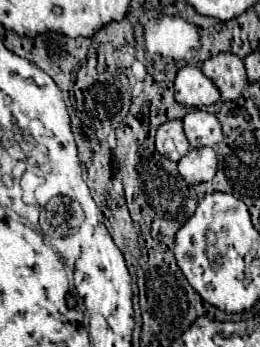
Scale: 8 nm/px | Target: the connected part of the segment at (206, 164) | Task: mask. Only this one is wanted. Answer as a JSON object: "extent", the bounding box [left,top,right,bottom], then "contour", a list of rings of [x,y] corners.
{"extent":[178,147,216,183],"contour":[[[212,147],[190,149],[180,161],[178,171],[188,183],[210,181],[216,175],[216,153]]]}

